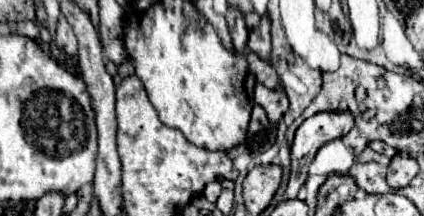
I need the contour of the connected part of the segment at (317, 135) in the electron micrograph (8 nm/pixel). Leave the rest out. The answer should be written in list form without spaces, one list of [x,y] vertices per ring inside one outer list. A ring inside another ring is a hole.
[[[322,111],[316,113],[296,129],[291,149],[291,173],[286,199],[294,199],[308,177],[308,165],[312,163],[316,151],[338,137],[344,137],[354,127],[354,117],[350,111]]]

